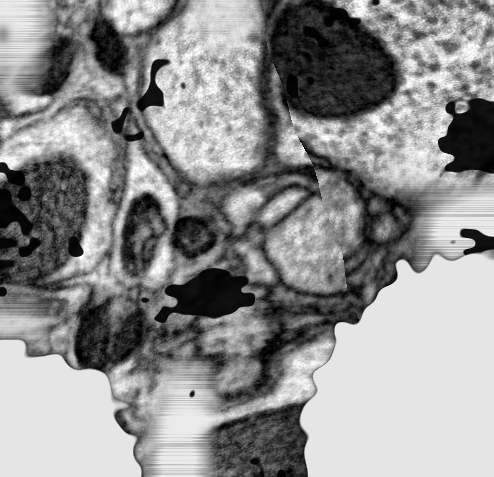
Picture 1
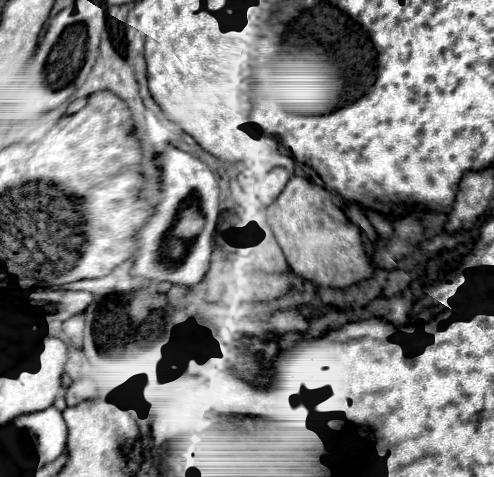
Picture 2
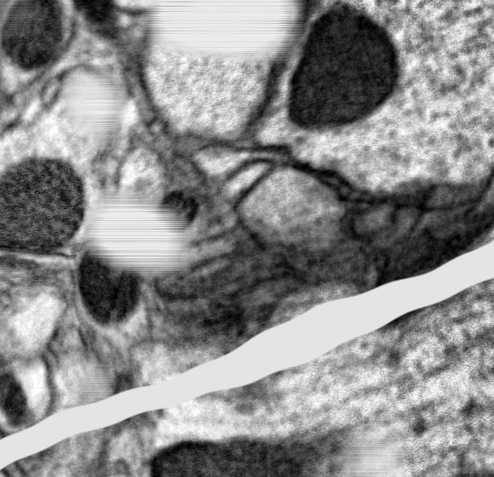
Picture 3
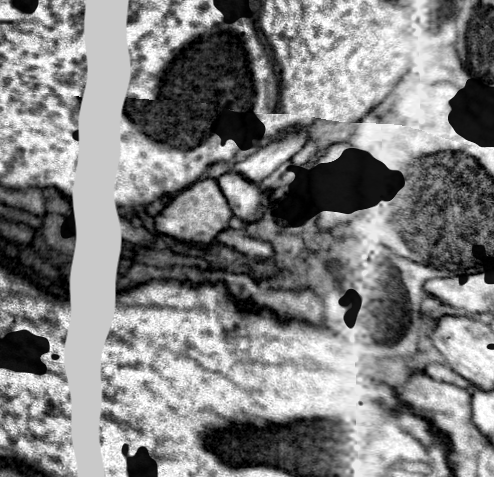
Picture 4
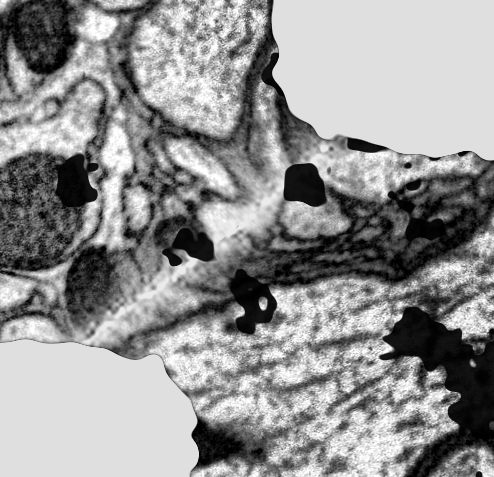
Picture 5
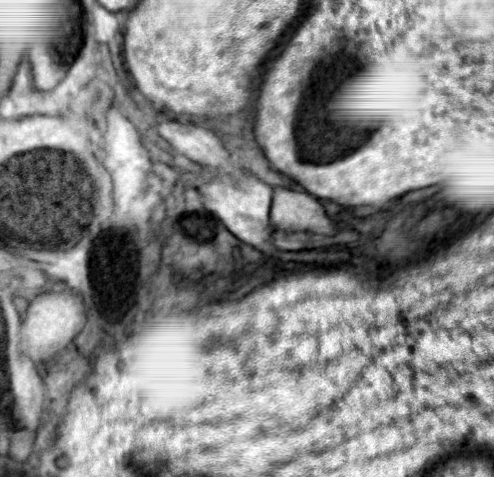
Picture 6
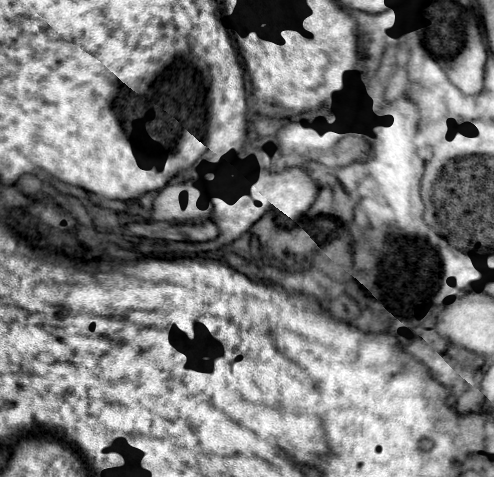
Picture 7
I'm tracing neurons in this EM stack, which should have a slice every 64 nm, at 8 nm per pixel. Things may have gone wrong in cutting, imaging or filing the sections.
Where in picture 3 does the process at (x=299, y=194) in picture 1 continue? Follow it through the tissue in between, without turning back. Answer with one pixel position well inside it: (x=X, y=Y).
(x=250, y=175)

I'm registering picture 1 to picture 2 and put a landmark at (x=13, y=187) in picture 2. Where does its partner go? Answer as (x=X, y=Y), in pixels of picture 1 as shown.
(x=39, y=157)

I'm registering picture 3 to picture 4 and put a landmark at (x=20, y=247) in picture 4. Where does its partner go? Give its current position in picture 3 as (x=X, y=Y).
(x=435, y=236)

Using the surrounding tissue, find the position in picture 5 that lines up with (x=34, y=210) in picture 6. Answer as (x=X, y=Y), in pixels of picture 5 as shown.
(x=20, y=220)

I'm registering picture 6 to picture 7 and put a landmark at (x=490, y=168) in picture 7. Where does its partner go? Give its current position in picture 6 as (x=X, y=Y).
(x=30, y=162)

